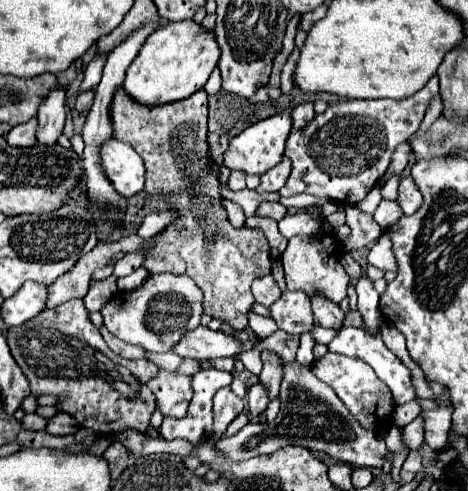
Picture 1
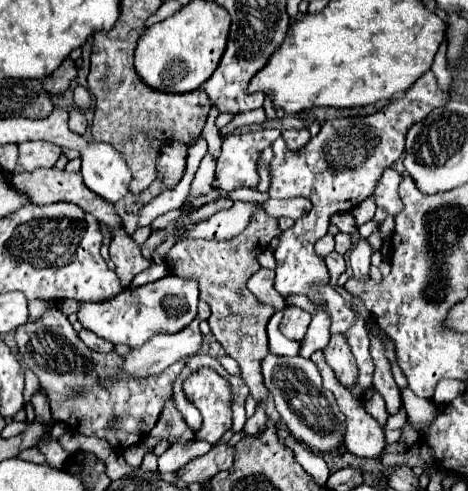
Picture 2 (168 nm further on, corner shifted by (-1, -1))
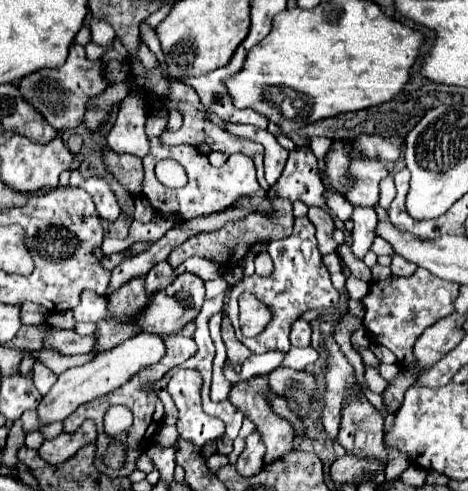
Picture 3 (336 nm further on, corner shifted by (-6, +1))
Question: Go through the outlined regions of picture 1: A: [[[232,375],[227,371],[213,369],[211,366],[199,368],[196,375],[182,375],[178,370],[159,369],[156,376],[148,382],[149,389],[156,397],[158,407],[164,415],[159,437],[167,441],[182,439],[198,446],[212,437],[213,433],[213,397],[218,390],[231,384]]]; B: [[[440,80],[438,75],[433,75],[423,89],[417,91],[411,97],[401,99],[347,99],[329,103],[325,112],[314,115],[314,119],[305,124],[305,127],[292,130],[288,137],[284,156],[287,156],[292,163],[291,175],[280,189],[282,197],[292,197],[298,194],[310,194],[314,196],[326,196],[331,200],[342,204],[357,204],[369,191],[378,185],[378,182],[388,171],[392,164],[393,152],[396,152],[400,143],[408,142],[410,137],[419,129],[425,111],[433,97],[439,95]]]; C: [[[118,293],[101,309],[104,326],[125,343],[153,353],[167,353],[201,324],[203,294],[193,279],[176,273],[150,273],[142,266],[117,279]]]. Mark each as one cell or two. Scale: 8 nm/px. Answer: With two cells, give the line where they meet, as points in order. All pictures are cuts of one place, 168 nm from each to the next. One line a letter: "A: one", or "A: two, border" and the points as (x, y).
A: two, border (192, 376), (192, 396), (186, 415), (183, 417), (164, 416)
B: one
C: two, border (149, 274), (137, 288), (118, 292)

